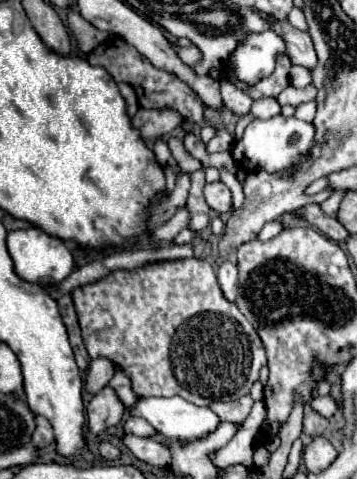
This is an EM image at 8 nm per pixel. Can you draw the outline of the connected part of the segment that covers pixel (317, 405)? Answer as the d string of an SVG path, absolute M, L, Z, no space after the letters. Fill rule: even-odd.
M327 395L327 397L313 397L311 399L311 407L317 411L317 413L321 413L323 417L333 417L337 411L339 411L339 407L337 407L337 403L335 403L335 399L331 397L331 395Z

